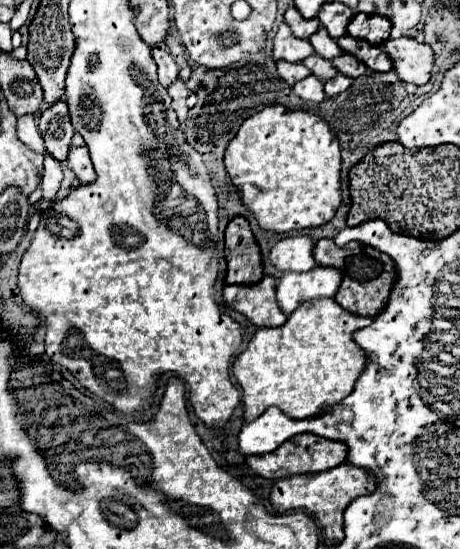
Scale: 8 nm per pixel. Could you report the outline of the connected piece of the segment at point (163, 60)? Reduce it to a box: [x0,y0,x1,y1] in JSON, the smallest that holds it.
[151,47,177,87]

